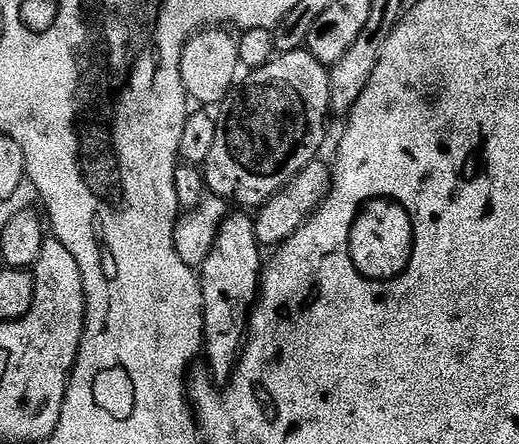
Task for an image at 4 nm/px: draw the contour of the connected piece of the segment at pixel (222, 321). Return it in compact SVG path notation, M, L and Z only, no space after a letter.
M232 210L221 225L217 241L213 249L209 249L209 257L205 257L201 268L203 345L207 367L215 374L216 384L226 384L235 374L239 356L245 346L249 312L259 294L264 266L265 255L257 241L254 218L246 210Z

